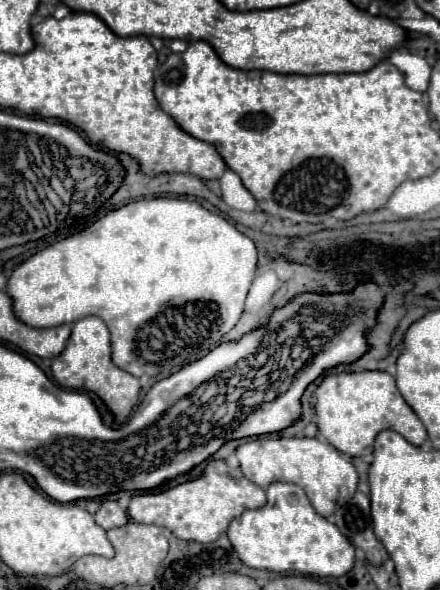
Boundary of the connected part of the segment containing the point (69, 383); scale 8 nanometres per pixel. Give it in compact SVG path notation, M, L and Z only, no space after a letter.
M83 317L73 323L71 337L59 357L53 359L51 365L53 377L61 387L67 389L85 389L101 395L109 409L113 411L117 423L123 423L125 417L131 413L133 405L139 399L139 379L133 377L131 373L119 369L111 361L111 339L109 339L109 329L99 317Z

